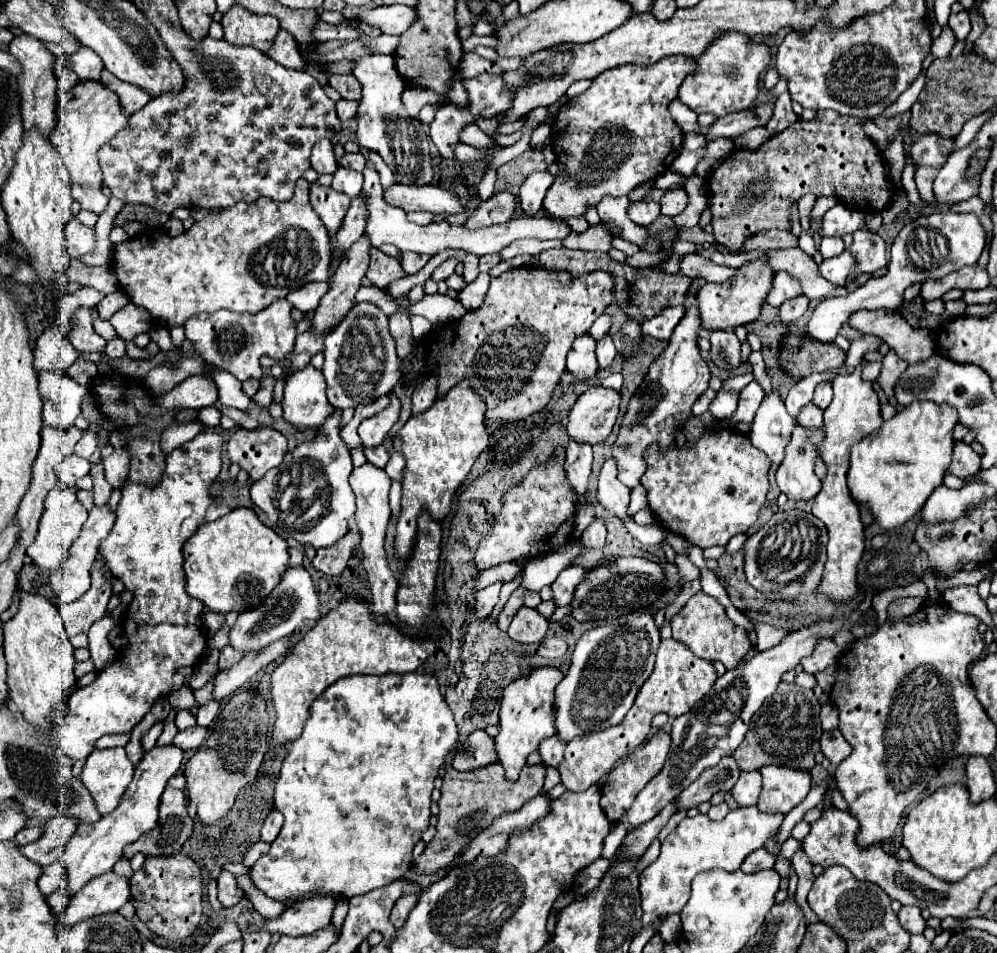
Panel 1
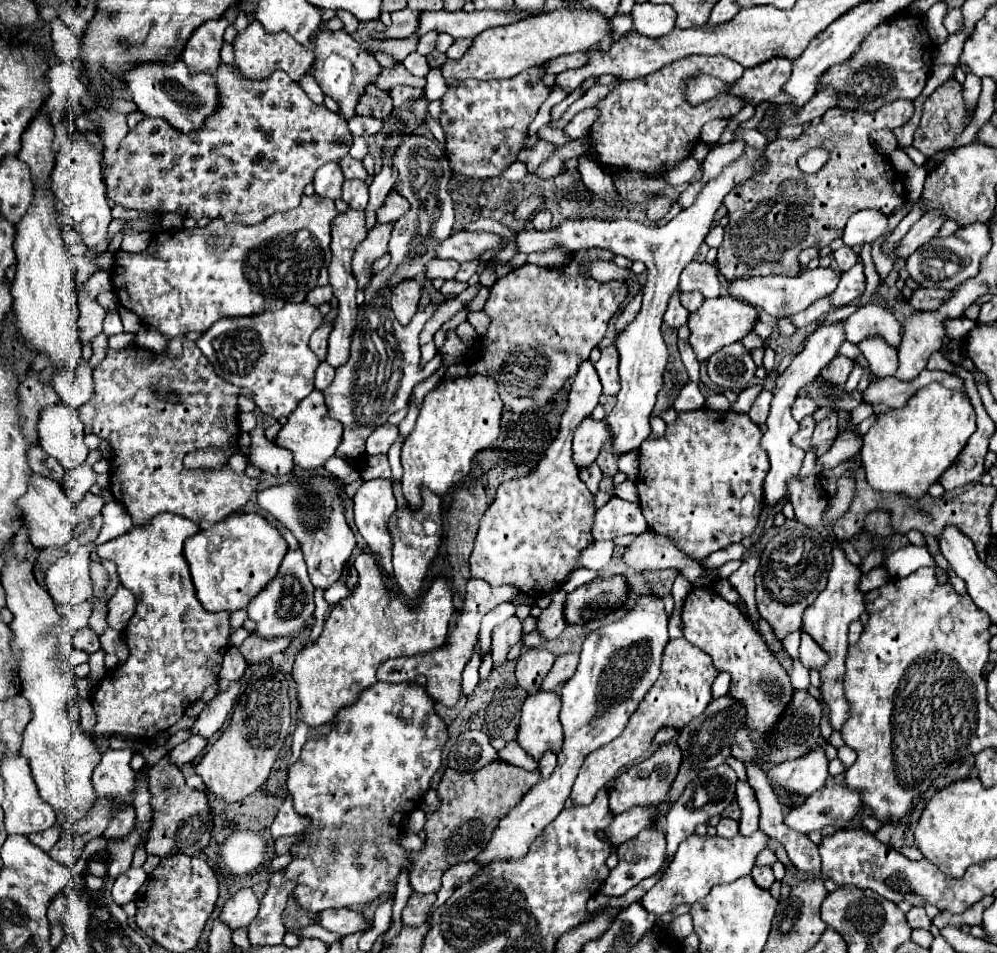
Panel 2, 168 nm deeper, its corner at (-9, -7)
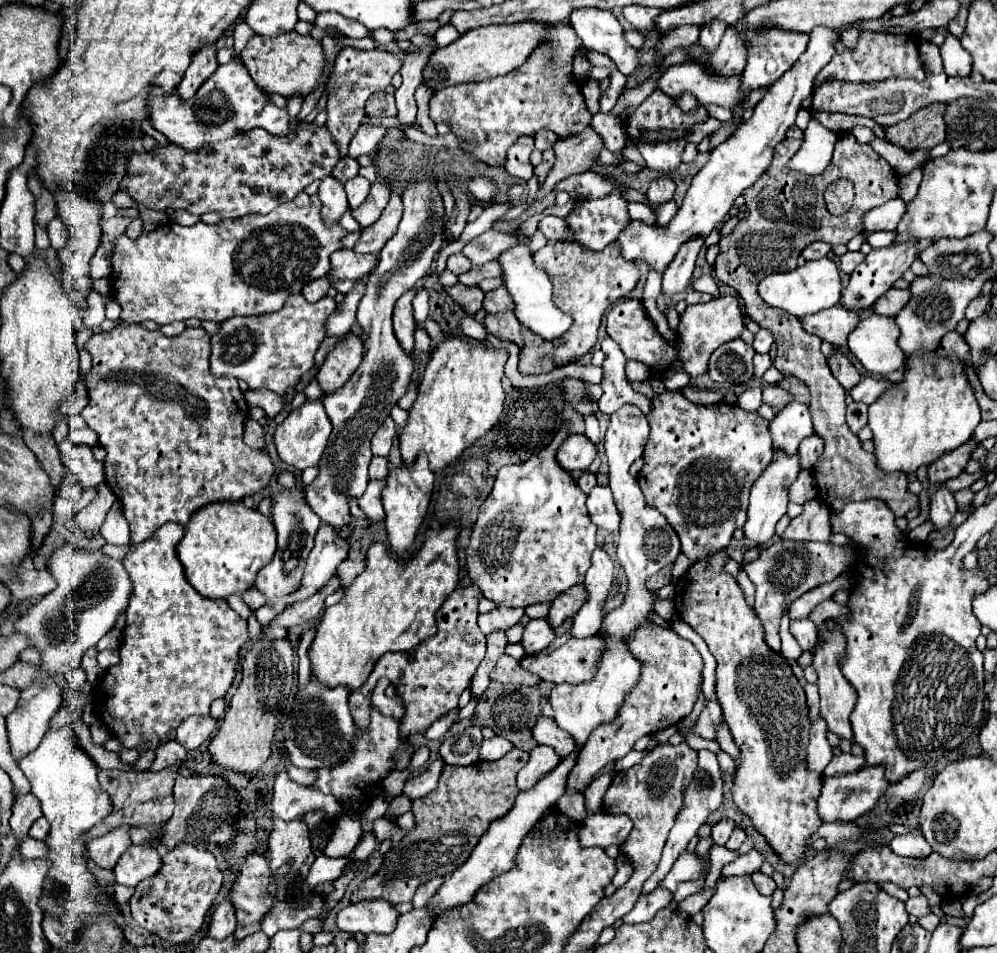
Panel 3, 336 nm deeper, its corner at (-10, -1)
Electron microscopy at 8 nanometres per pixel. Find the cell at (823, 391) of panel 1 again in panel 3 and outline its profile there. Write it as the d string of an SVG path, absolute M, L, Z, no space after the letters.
M814 433L812 437L808 437L808 439L804 439L804 441L800 443L800 447L798 447L800 467L802 467L802 469L810 469L810 467L816 463L816 459L820 457L822 447L824 447L824 443L820 443L820 437L818 437L816 433Z

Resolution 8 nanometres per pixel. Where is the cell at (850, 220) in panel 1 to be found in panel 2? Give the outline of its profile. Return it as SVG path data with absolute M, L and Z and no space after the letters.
M857 211L845 225L843 243L849 247L873 243L883 233L887 233L887 217L883 217L883 213Z

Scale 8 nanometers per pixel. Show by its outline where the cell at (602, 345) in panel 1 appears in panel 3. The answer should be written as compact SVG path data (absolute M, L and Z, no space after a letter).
M606 337L600 345L600 349L604 351L606 359L604 359L604 381L602 381L602 389L604 395L600 397L598 405L600 411L604 415L612 415L612 411L620 409L624 403L634 403L636 407L640 407L641 411L648 415L652 410L651 400L645 395L638 395L624 373L624 353L620 351L618 343L612 341L610 337Z

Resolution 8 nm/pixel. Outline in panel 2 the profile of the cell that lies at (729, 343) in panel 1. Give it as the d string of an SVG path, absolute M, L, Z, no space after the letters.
M737 341L719 349L707 361L707 373L711 381L717 383L719 387L741 391L749 387L755 375L755 363L751 359L751 353L743 347L743 343Z

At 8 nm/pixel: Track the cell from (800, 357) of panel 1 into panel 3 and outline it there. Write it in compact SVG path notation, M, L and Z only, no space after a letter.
M840 353L832 355L832 357L828 359L828 367L830 367L832 375L838 379L838 383L840 383L846 391L860 383L860 373L858 373L858 369L850 363L850 359L848 359L846 355L840 355Z

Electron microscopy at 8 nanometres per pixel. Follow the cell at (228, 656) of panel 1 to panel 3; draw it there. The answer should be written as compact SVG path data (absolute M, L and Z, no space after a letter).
M334 575L326 585L324 589L320 589L318 593L314 593L310 599L306 601L300 601L300 603L294 603L292 607L288 607L288 611L284 611L280 615L280 619L276 619L276 623L272 625L282 625L282 627L292 627L292 625L300 625L300 623L308 623L312 621L320 609L324 609L324 599L330 595L330 593L336 593L338 589L342 587L338 575Z

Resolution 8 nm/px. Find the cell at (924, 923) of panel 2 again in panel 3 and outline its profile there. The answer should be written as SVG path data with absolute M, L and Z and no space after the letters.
M918 895L918 897L910 897L906 901L906 911L908 915L914 915L914 917L924 917L930 913L930 905L926 901L924 895Z

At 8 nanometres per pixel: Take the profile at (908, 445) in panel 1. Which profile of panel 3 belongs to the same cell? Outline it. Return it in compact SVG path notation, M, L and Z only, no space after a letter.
M938 349L934 351L914 351L914 355L906 355L904 363L904 379L892 387L892 391L884 391L870 407L868 407L868 427L874 433L876 445L876 461L878 467L886 473L900 471L900 473L916 473L916 469L924 463L932 463L934 459L942 457L946 449L956 449L964 445L976 425L980 423L980 407L974 397L974 389L966 377L968 365L958 357L940 355Z

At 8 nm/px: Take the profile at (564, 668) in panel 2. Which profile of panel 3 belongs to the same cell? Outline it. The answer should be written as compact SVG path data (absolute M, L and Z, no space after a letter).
M502 655L498 659L496 667L490 673L490 679L498 681L498 683L514 683L514 685L538 685L540 683L538 675L524 671L520 661L516 661L508 655Z

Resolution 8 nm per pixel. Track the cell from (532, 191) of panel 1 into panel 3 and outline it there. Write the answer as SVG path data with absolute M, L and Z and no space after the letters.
M544 217L540 221L540 227L538 227L548 241L566 241L568 239L568 227L566 227L566 221L560 219L560 217Z

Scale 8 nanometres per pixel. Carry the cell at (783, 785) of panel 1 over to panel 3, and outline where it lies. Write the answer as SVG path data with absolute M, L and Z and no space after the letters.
M818 717L812 723L812 729L810 729L810 745L808 745L808 769L818 771L818 773L822 773L824 767L832 759L832 747L830 747L830 743L826 739L826 733L828 733L826 721L822 717Z

